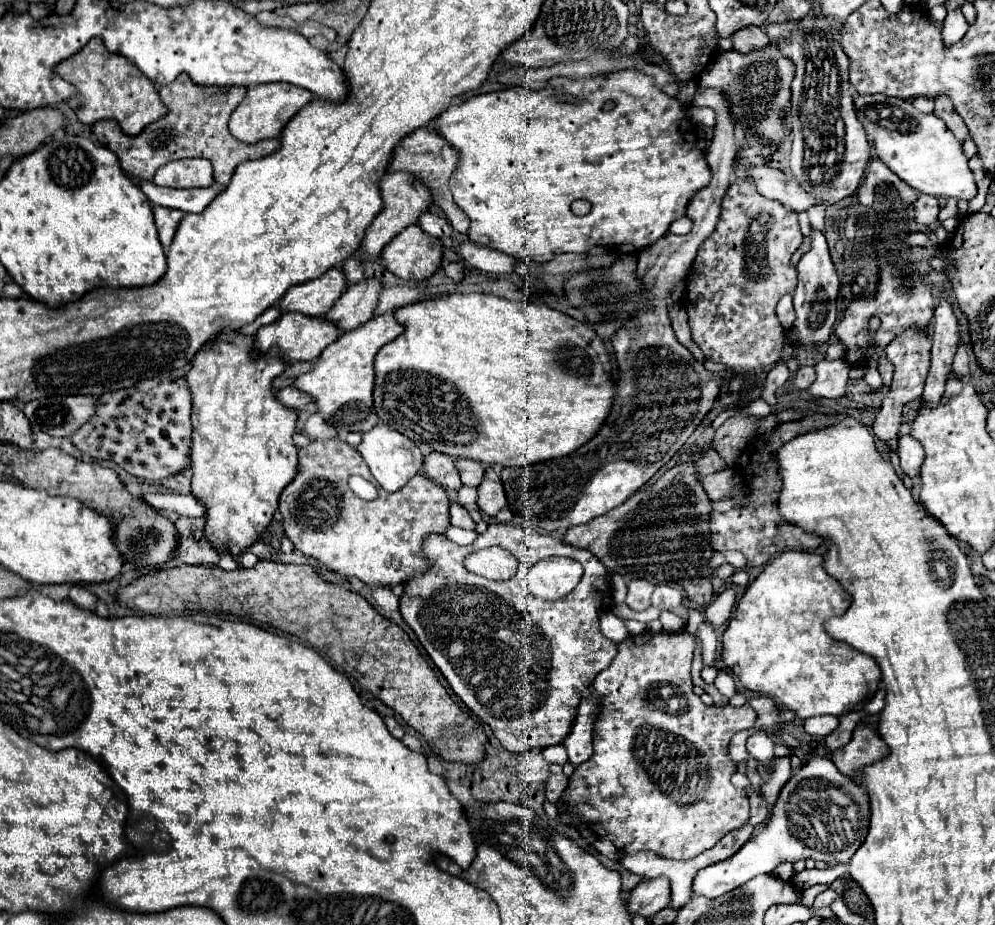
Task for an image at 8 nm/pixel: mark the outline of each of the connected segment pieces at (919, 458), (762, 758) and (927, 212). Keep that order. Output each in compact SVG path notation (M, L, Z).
M901 436L899 438L899 458L901 468L909 478L917 478L921 472L921 462L925 460L923 446L913 436Z
M755 732L749 740L747 740L747 752L753 760L757 760L757 764L765 766L771 774L773 774L773 760L775 760L775 752L773 752L773 740L765 734L765 732Z
M921 194L919 200L915 202L915 220L919 224L925 224L925 226L931 226L937 222L937 214L939 214L939 204L937 204L937 198L933 196L925 196Z

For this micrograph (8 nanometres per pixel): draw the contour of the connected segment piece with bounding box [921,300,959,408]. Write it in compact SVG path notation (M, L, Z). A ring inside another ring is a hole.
M939 300L933 316L933 348L931 348L931 368L923 390L923 402L933 408L941 400L945 392L945 382L951 374L953 356L959 346L959 328L957 318L947 304L947 300Z

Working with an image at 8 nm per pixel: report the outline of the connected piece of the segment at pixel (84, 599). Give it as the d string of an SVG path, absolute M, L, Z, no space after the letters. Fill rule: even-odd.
M73 586L73 588L71 588L69 600L71 600L75 606L79 606L79 608L83 608L83 610L89 610L89 612L93 612L93 610L95 610L95 604L97 604L97 598L95 598L89 590L85 590L85 588L81 588L81 586Z

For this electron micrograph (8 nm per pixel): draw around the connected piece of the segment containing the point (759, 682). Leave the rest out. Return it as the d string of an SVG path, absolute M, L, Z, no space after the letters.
M795 550L783 552L771 564L767 564L767 568L747 588L741 602L737 604L733 618L729 620L729 626L723 634L721 658L727 670L733 676L737 676L747 690L775 698L803 720L821 714L843 716L847 712L853 712L871 694L873 672L875 672L875 690L881 676L879 676L879 666L871 656L857 652L853 646L831 638L823 628L825 620L845 614L849 606L851 606L851 596L845 590L841 596L841 584L825 572L823 558L819 554L795 552Z

